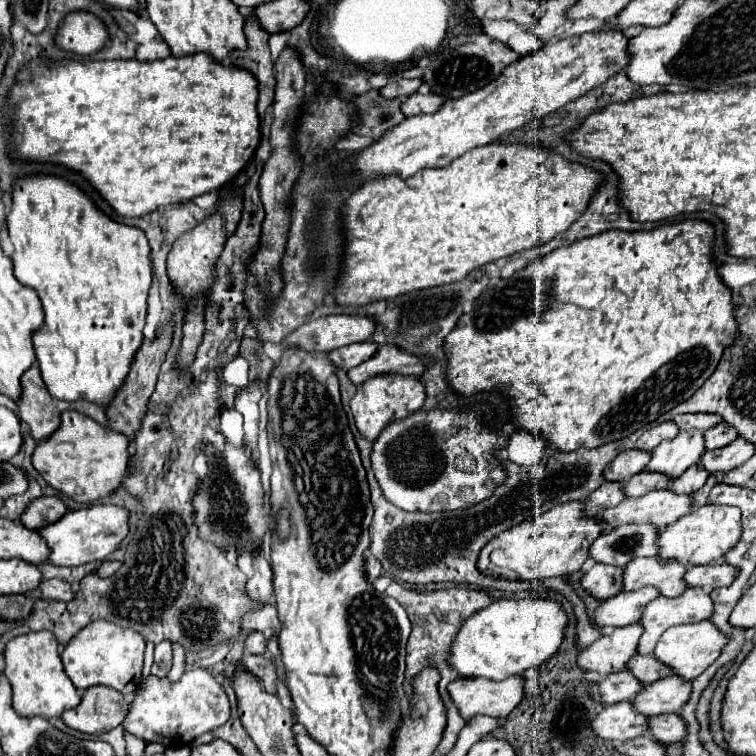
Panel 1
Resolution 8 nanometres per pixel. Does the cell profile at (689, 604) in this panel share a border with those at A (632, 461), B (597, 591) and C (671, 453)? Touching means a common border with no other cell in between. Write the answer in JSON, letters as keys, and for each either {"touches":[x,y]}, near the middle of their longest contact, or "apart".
{"A":"apart","B":"apart","C":"apart"}

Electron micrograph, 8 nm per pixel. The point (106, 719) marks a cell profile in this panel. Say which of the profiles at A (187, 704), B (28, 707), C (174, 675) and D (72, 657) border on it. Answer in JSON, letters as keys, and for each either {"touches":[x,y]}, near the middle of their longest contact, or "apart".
{"A":{"touches":[127,714]},"B":{"touches":[72,707]},"C":"apart","D":{"touches":[109,687]}}

